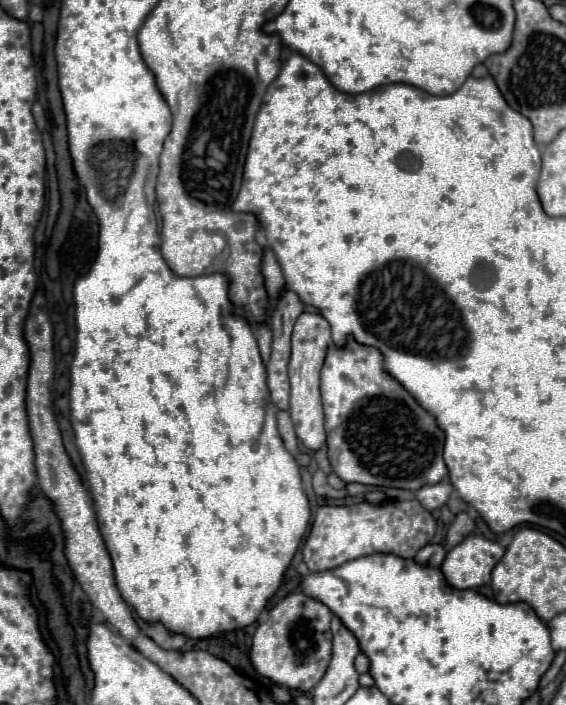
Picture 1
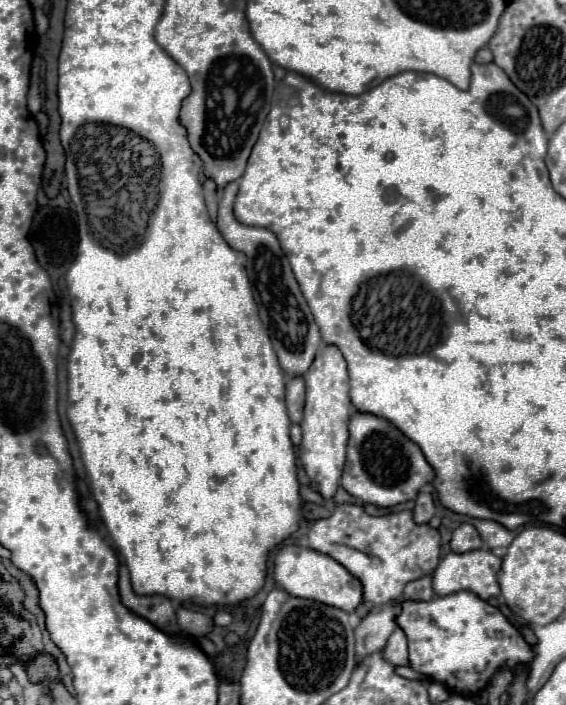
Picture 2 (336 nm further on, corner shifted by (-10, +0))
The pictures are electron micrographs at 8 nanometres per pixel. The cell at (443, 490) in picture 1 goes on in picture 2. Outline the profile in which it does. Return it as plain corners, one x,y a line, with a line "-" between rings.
420,492
416,498
416,508
414,508
414,522
416,524
426,524
430,522
430,518
434,516
436,506
434,506
434,498
430,492

